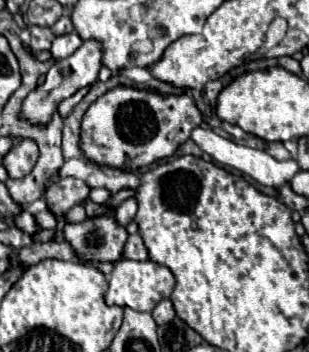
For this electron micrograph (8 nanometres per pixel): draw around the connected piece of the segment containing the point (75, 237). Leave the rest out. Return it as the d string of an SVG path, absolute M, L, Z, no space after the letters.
M122 190L122 192L114 194L106 204L102 204L106 208L104 214L86 216L82 222L68 222L64 226L64 230L62 230L64 240L72 246L72 250L76 252L80 262L118 262L122 258L122 248L126 244L128 232L124 226L120 226L116 222L116 208L132 194L134 194L132 190Z

